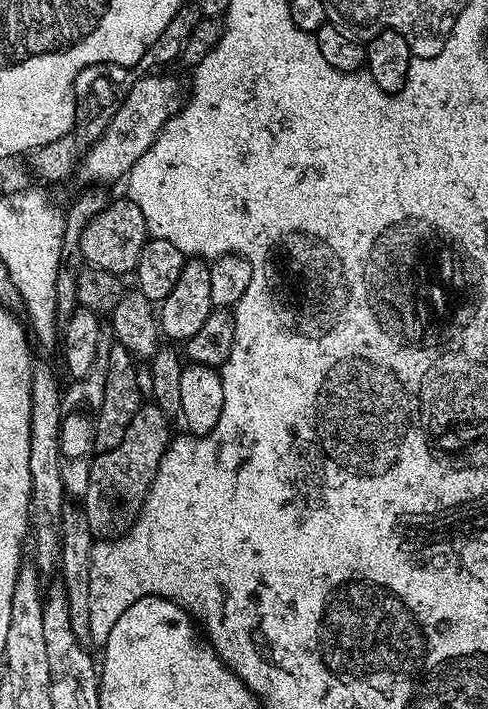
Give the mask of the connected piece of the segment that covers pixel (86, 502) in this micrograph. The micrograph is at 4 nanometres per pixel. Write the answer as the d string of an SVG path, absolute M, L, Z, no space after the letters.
M141 403L134 418L130 418L130 426L126 426L126 438L122 438L122 442L118 442L114 450L99 453L89 463L82 507L93 537L119 538L136 521L136 515L144 505L146 494L152 488L156 472L160 469L164 452L170 443L168 424L170 417L157 404Z

